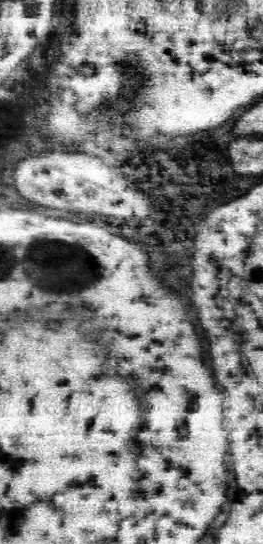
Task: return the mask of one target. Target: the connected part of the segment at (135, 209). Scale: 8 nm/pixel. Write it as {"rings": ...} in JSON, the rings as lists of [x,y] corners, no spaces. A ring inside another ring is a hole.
{"rings":[[[42,153],[24,159],[16,169],[16,187],[24,199],[40,203],[44,207],[58,207],[84,213],[100,213],[108,217],[136,217],[144,219],[152,209],[150,199],[134,187],[134,181],[122,177],[118,171],[106,167],[98,157],[84,153]]]}

